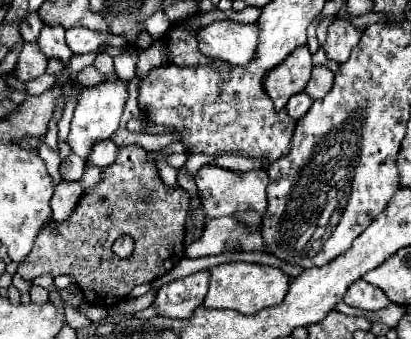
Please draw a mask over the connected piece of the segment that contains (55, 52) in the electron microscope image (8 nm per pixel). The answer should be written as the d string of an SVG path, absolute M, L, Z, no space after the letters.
M46 25L40 31L38 45L40 45L40 49L44 51L46 57L54 57L54 59L62 61L68 67L70 57L72 57L72 51L70 51L70 47L64 41L64 29L62 27L48 27Z

